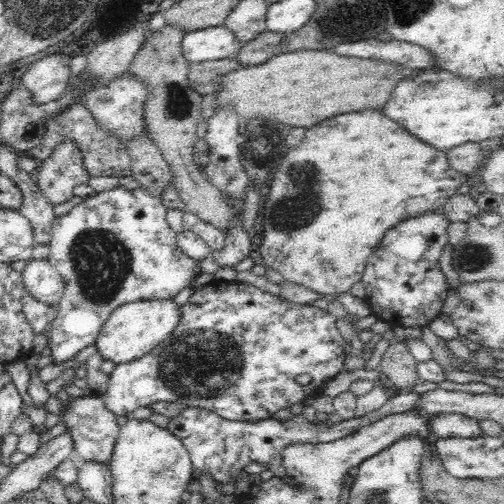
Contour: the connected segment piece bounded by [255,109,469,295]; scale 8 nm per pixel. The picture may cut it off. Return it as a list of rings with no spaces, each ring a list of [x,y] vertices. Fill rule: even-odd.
[[[362,109],[358,112],[347,112],[346,114],[332,116],[328,120],[322,120],[322,124],[307,128],[302,142],[294,148],[285,149],[284,155],[277,160],[273,169],[272,183],[269,184],[270,192],[267,193],[262,214],[262,228],[264,228],[262,244],[260,244],[255,256],[265,267],[272,268],[272,270],[281,274],[283,280],[301,284],[322,295],[346,294],[353,284],[362,280],[369,256],[390,228],[394,228],[396,224],[415,218],[418,215],[442,210],[446,200],[456,194],[458,187],[462,186],[464,182],[468,182],[468,177],[469,175],[462,174],[450,167],[445,150],[438,149],[428,143],[424,144],[416,136],[410,136],[410,132],[406,132],[398,122],[386,118],[380,110]]]

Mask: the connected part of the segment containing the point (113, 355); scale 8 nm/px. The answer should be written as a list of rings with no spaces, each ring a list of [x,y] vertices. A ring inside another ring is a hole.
[[[174,299],[139,300],[122,305],[112,311],[108,320],[104,322],[94,344],[96,352],[102,355],[103,360],[108,359],[116,364],[138,360],[174,332],[178,322],[180,307],[174,303]]]

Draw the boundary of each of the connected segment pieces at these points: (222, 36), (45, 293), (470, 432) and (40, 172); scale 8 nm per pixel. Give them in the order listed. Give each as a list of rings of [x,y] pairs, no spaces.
[[[224,25],[187,32],[181,42],[181,51],[188,63],[206,63],[234,56],[244,42],[236,40]]]
[[[30,258],[21,272],[25,290],[30,296],[42,304],[57,306],[65,284],[48,259]]]
[[[438,414],[430,420],[432,439],[480,438],[483,432],[479,422],[462,414]]]
[[[74,140],[60,142],[52,154],[36,168],[35,181],[52,206],[64,204],[78,184],[90,179],[83,161],[84,153]]]

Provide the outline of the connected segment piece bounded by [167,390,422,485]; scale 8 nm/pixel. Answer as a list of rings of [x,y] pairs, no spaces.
[[[411,390],[398,391],[394,395],[391,394],[388,402],[379,410],[374,410],[374,412],[366,414],[363,418],[356,417],[344,420],[330,427],[325,424],[323,417],[320,418],[317,424],[312,424],[303,415],[300,417],[292,415],[291,420],[284,421],[272,417],[260,421],[236,421],[225,420],[207,409],[186,407],[179,416],[170,421],[167,429],[183,443],[186,451],[190,454],[194,484],[197,484],[200,474],[210,474],[214,481],[225,485],[229,481],[234,481],[239,471],[252,462],[262,463],[275,476],[283,477],[285,470],[282,450],[286,446],[290,446],[290,444],[334,442],[334,440],[344,438],[344,436],[384,419],[386,416],[417,410],[417,403],[420,401],[421,396],[420,393],[414,393]]]

